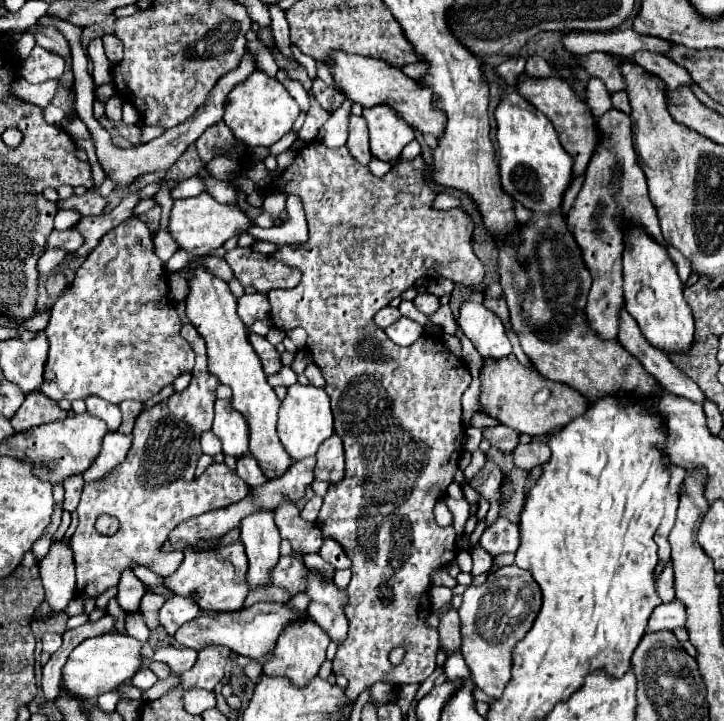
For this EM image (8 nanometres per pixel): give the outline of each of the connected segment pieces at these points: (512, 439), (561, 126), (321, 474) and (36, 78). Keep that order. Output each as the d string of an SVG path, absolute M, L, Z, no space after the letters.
M504 425L486 427L484 437L490 441L492 447L498 447L502 453L512 453L512 449L518 445L518 431L512 431Z
M522 75L516 83L516 89L520 91L520 95L524 99L528 99L538 111L542 111L554 125L562 147L566 149L568 155L572 155L574 159L574 167L572 167L572 175L578 177L586 171L596 147L598 147L598 133L596 133L596 123L590 117L590 113L586 111L584 103L580 97L576 97L576 93L570 89L570 85L566 81L562 81L560 77L548 77L548 79L530 79L526 75Z
M336 433L320 445L316 453L314 477L326 483L338 483L344 477L344 449L342 439Z
M36 45L28 55L28 59L24 59L22 63L22 77L30 83L60 79L60 75L64 73L64 67L66 63L60 55Z

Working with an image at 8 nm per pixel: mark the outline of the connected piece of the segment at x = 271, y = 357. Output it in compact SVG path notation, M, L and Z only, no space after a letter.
M250 335L250 343L252 343L254 351L258 353L258 357L262 361L264 373L266 375L276 375L282 369L282 361L280 361L278 351L266 341L266 337L260 337L260 335Z

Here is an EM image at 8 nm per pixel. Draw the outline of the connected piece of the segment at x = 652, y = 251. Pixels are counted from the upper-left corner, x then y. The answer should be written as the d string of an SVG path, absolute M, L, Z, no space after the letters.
M624 223L620 231L624 235L624 307L636 319L648 343L666 353L684 351L684 347L692 343L694 319L688 303L682 297L684 285L678 277L676 263L670 259L668 251L664 251L664 247L644 231L644 227Z

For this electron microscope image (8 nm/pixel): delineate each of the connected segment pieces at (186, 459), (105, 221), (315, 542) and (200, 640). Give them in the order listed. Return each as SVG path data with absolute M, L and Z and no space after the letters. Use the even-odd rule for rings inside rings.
M184 325L180 335L190 343L190 347L196 353L196 365L194 365L194 371L192 371L190 385L180 393L172 393L168 399L156 403L154 407L144 409L138 415L136 423L134 423L134 431L132 431L134 439L132 439L132 447L128 451L126 459L120 465L116 465L106 477L102 477L98 481L84 483L80 505L76 509L78 517L80 517L80 523L76 527L76 533L72 535L72 549L74 549L74 555L76 555L76 569L78 569L78 583L76 583L76 595L64 611L68 617L80 615L84 611L82 605L84 605L86 599L96 599L106 589L116 587L118 581L120 581L120 575L126 569L132 569L132 561L138 563L138 565L148 567L150 571L154 571L160 577L172 575L182 563L182 553L180 551L162 551L162 545L164 545L168 533L180 521L198 515L200 509L210 511L210 509L228 507L228 505L244 499L246 493L248 493L248 485L232 469L228 469L226 463L212 463L200 477L194 475L196 461L202 455L200 435L204 431L210 431L210 427L212 427L212 403L216 401L216 387L220 385L220 381L216 379L216 375L212 375L208 371L206 343L198 335L198 331L192 325ZM104 513L112 515L120 521L120 529L114 535L102 535L94 527L96 519Z
M134 191L128 197L124 197L122 203L116 209L112 209L110 213L104 213L104 215L98 215L98 217L84 215L74 225L74 229L84 237L84 244L78 249L78 255L88 255L110 229L114 229L116 225L120 225L122 221L126 221L132 215L132 209L136 207L138 201L140 201L138 199L138 191Z
M284 501L276 507L274 520L282 539L292 543L292 549L300 555L318 553L322 547L322 535L316 523L308 523L300 519L300 511L292 501Z
M256 603L252 607L244 607L240 611L224 611L224 613L216 613L216 611L204 611L200 617L196 617L190 623L184 623L176 633L174 639L176 643L196 649L200 651L206 645L224 645L228 649L232 649L236 655L244 655L250 659L262 659L270 649L276 647L276 639L280 635L280 627L284 627L284 623L292 621L298 617L306 617L308 613L294 613L290 609L286 609L280 603ZM208 613L208 615L204 615ZM200 621L208 621L208 625L200 623Z

